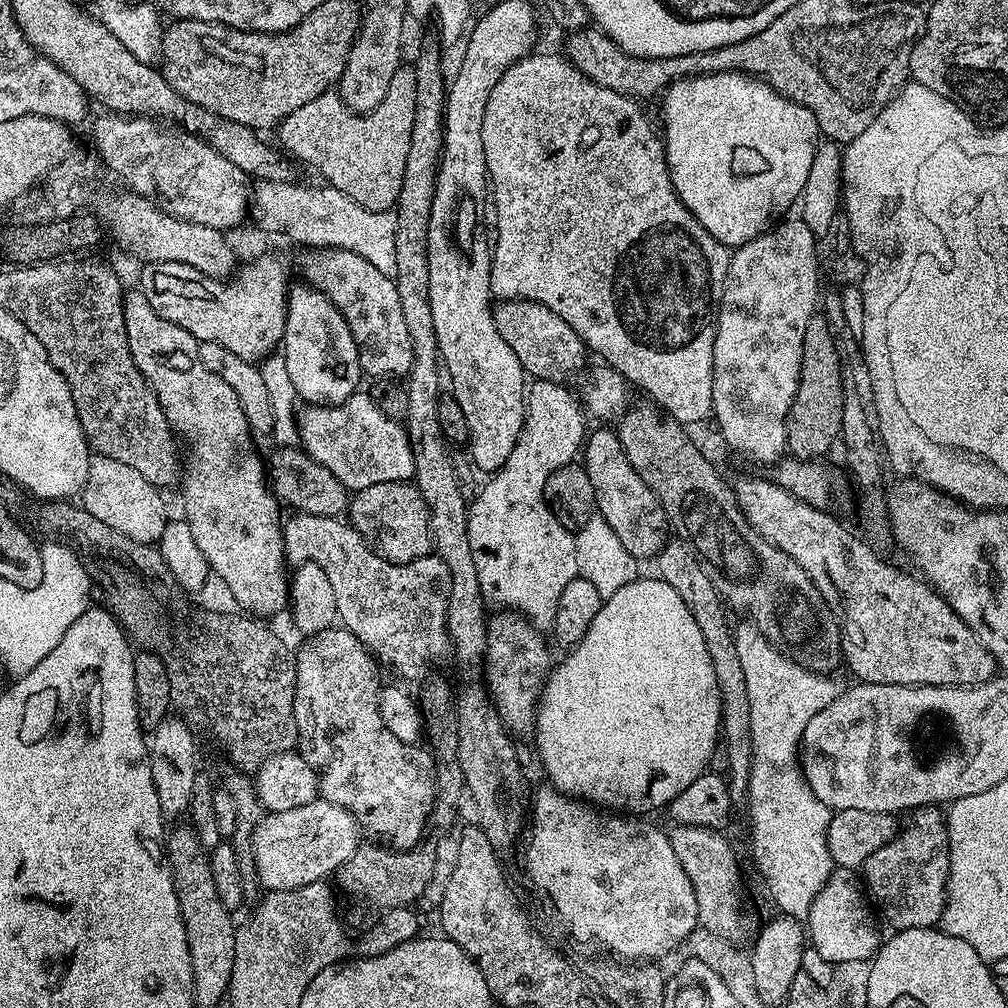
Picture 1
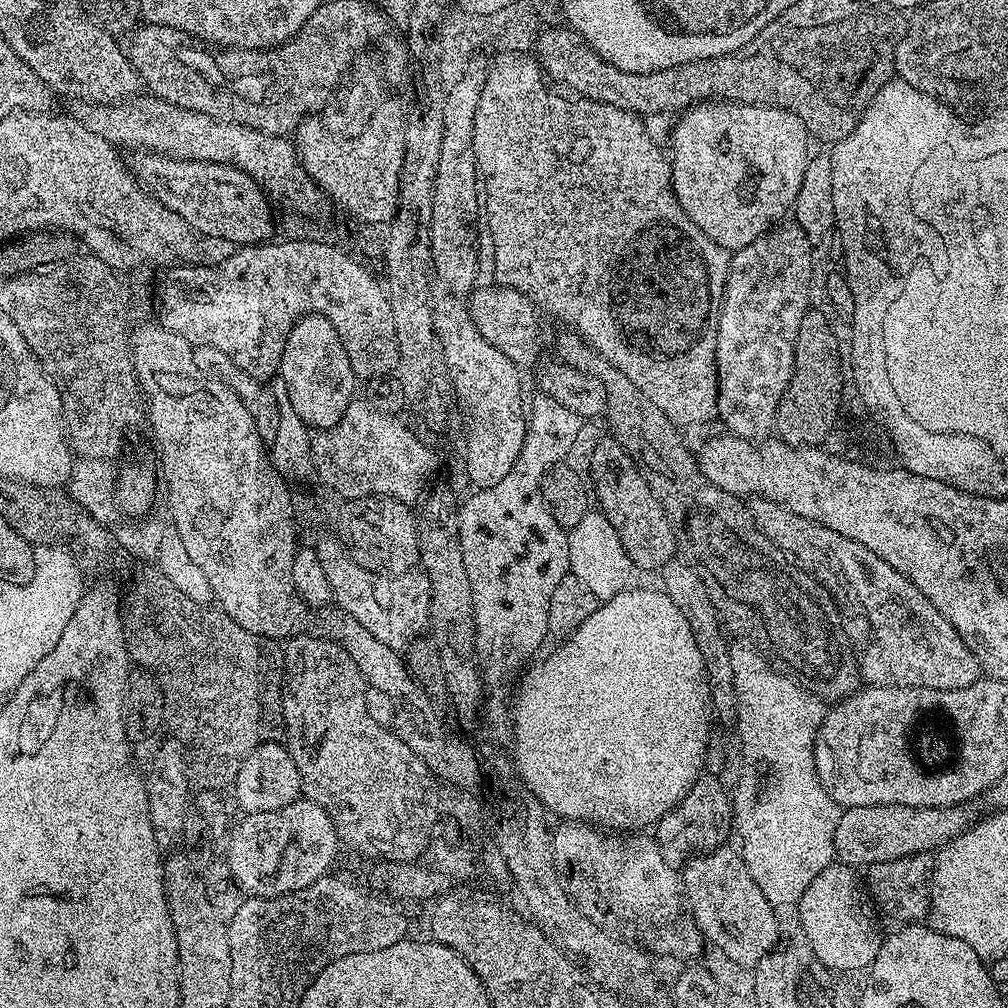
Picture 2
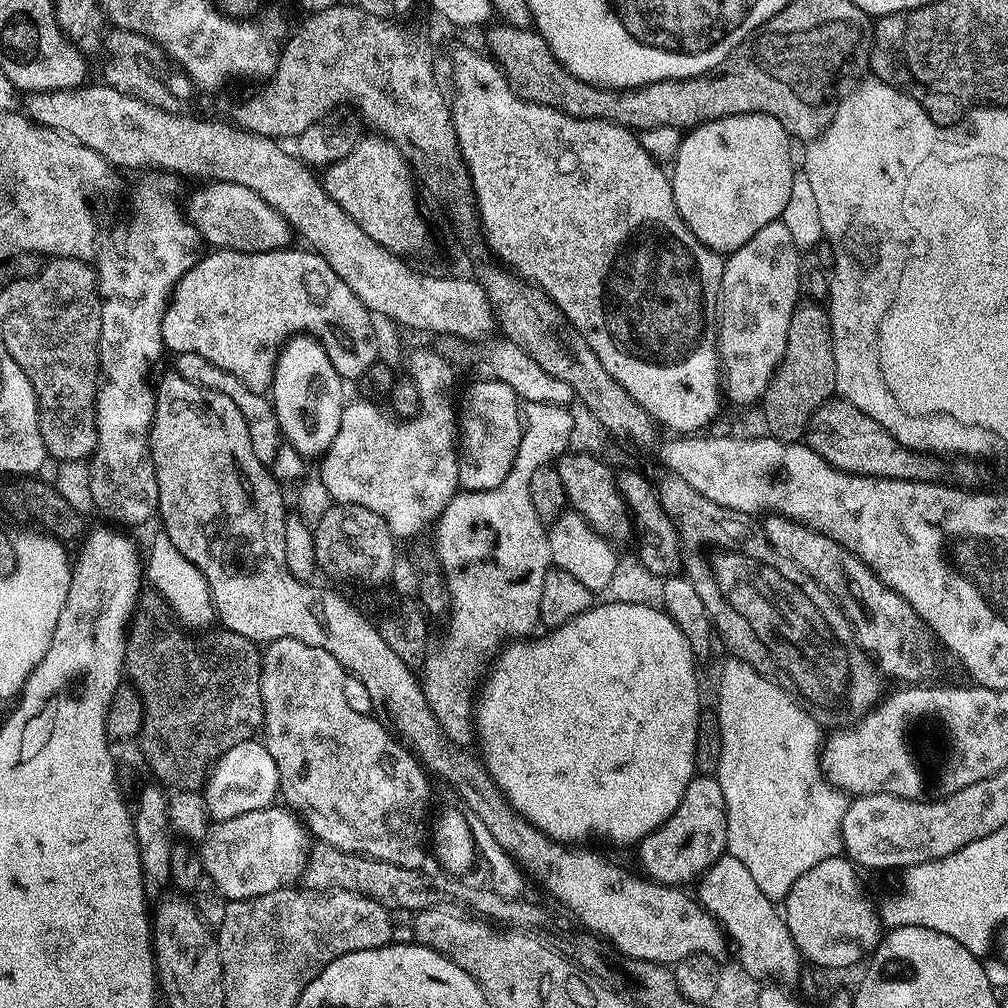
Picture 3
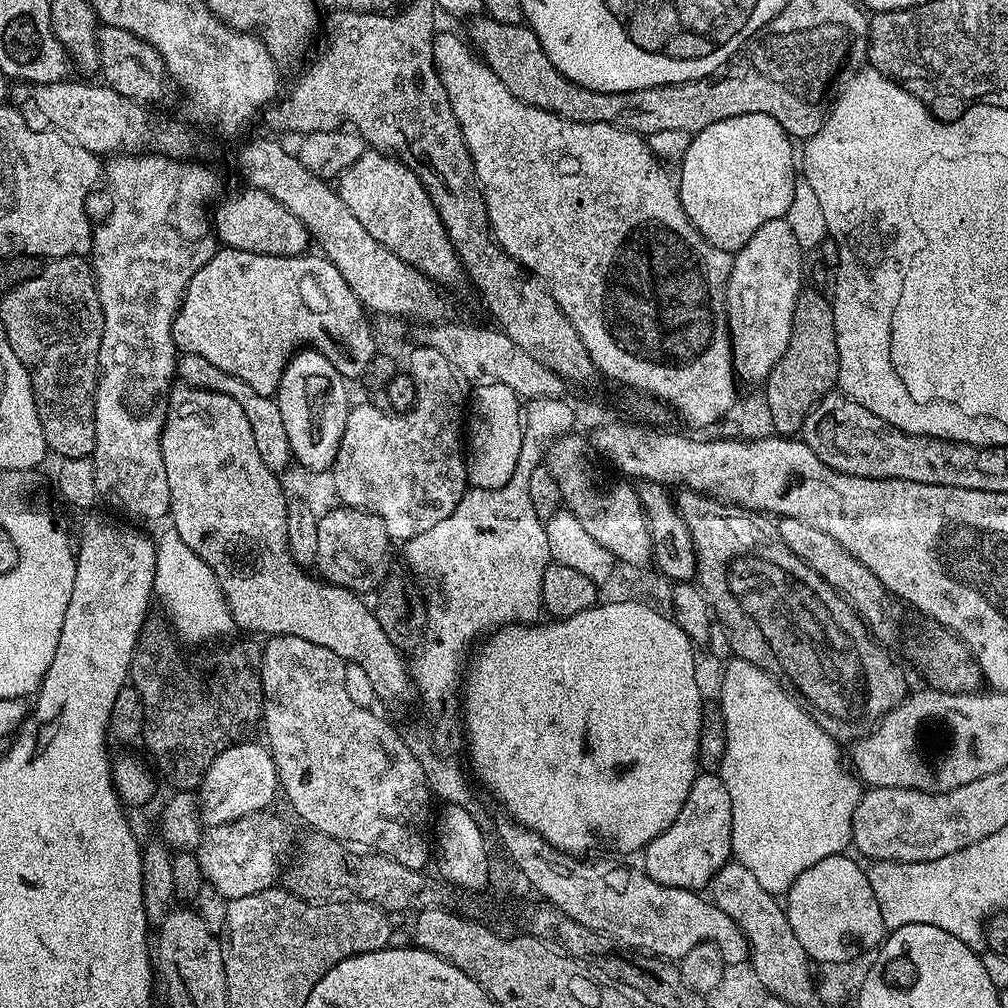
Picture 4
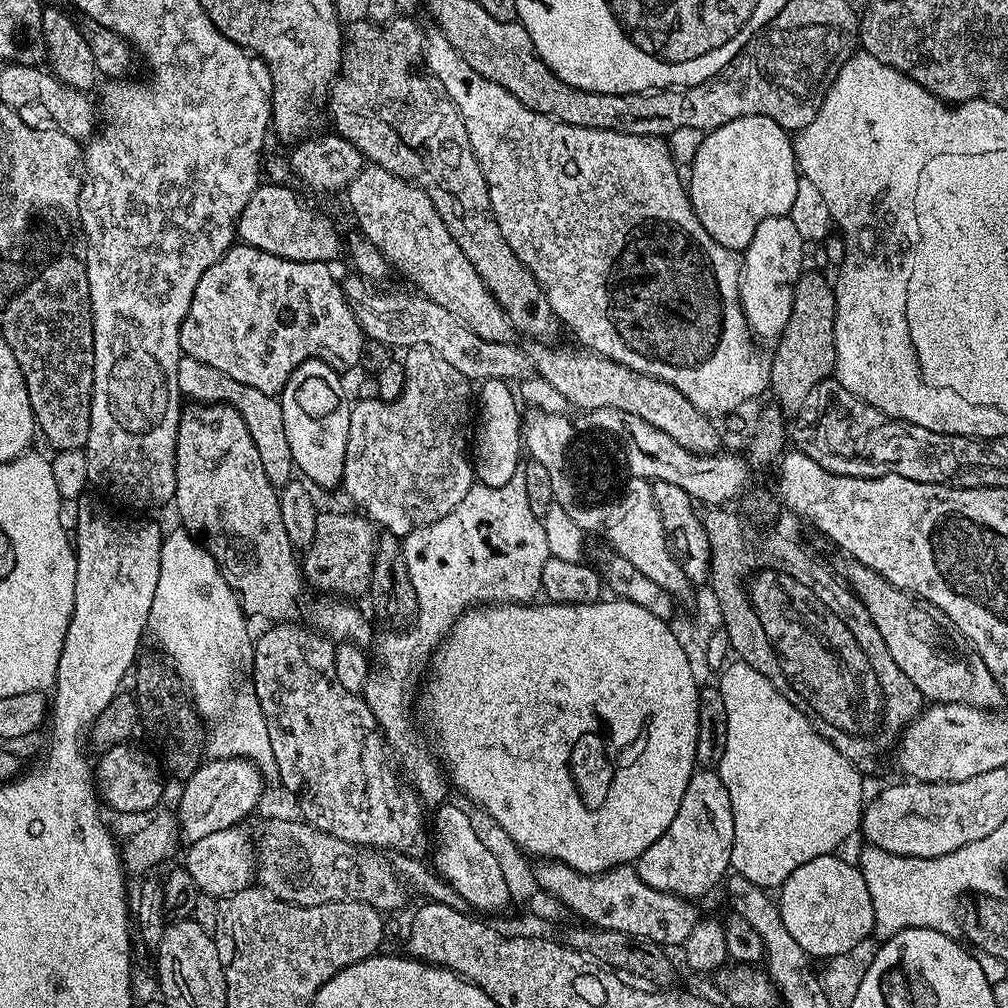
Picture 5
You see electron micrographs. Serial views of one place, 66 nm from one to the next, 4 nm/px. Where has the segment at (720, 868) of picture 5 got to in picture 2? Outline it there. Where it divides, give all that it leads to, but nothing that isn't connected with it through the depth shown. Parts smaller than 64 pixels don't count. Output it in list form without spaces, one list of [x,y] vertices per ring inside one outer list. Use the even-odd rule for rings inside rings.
[[[716,774],[700,775],[686,798],[682,798],[682,802],[678,802],[678,806],[674,806],[674,810],[666,813],[659,824],[655,825],[654,836],[664,849],[665,856],[673,861],[683,861],[693,854],[707,854],[721,847],[728,835],[733,835],[732,798],[729,789],[724,789],[720,779]]]

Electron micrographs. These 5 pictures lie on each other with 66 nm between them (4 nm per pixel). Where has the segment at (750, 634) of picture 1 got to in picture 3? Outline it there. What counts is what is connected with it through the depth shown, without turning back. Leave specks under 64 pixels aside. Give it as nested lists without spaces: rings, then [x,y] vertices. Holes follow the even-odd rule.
[[[728,659],[732,660],[725,662],[720,674],[720,701],[714,713],[720,733],[720,761],[716,766],[715,778],[728,798],[726,852],[738,858],[746,870],[750,870],[754,882],[758,882],[758,890],[762,890],[766,898],[780,902],[808,870],[813,870],[814,866],[832,856],[841,855],[842,818],[850,800],[824,777],[820,762],[822,732],[820,736],[820,728],[815,720],[817,717],[803,703],[793,699],[775,680],[745,660]]]

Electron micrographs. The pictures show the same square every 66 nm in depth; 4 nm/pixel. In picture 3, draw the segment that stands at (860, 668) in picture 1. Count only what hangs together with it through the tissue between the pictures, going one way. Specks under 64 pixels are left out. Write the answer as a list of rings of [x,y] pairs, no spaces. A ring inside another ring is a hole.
[[[768,514],[762,520],[762,536],[773,553],[797,564],[810,578],[814,578],[840,605],[848,618],[854,640],[876,659],[876,664],[888,676],[904,680],[905,685],[916,686],[936,668],[938,640],[933,629],[914,610],[910,602],[888,587],[851,549],[832,536],[816,532],[791,520],[788,516]]]

